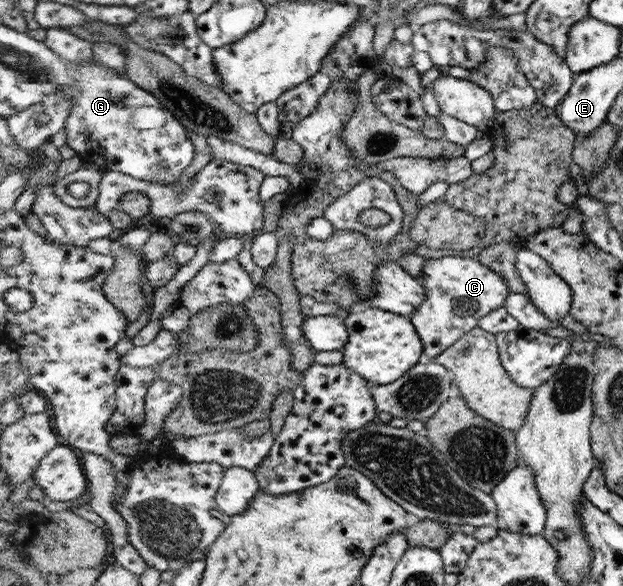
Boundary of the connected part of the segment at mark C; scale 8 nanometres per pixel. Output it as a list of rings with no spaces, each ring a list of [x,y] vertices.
[[[475,257],[425,259],[423,278],[418,280],[425,287],[425,300],[410,315],[409,320],[424,341],[426,360],[434,360],[469,331],[480,326],[480,320],[491,311],[504,306],[511,293],[509,284],[505,283],[503,277]]]

